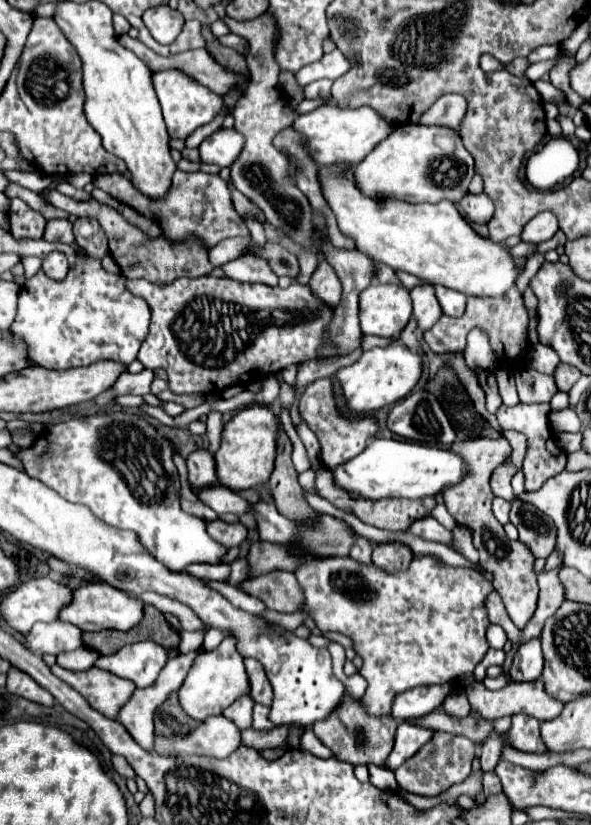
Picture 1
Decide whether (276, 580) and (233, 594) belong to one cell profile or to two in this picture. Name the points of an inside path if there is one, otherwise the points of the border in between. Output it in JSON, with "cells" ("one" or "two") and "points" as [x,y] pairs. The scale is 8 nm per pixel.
{"cells":"two","points":[[239,587],[245,593],[251,596],[255,596],[259,598],[261,601],[263,601],[263,603],[265,603],[266,605],[266,609]]}

